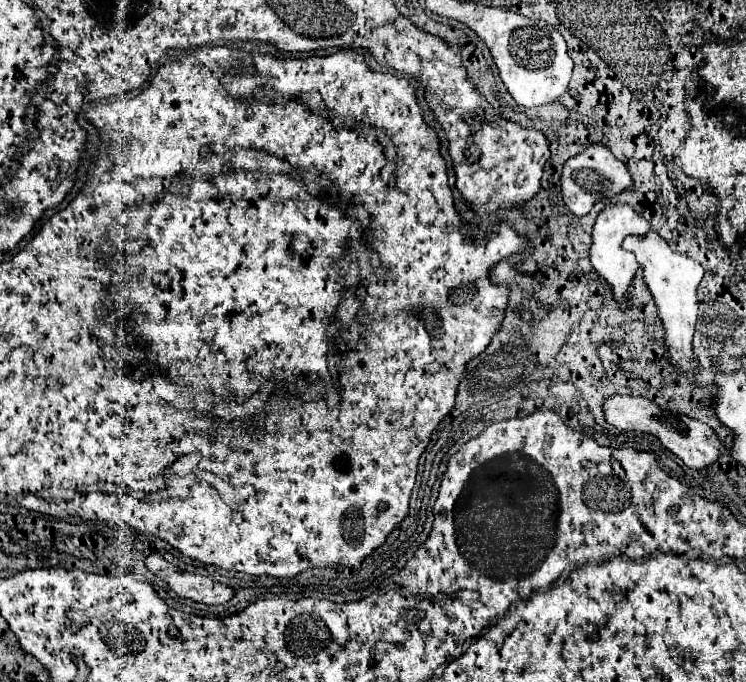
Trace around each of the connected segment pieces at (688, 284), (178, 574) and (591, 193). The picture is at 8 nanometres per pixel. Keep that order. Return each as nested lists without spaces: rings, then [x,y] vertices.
[[[649,231],[645,239],[637,239],[631,235],[631,239],[625,239],[623,247],[633,251],[639,265],[643,267],[645,285],[649,287],[649,293],[653,295],[657,315],[665,331],[665,351],[669,355],[669,365],[677,373],[695,377],[699,371],[699,363],[693,351],[693,333],[695,333],[695,321],[697,321],[697,311],[699,311],[697,285],[703,279],[703,267],[695,259],[675,253],[667,245],[667,241],[661,239],[655,231]]]
[[[151,553],[145,559],[145,565],[153,575],[157,575],[161,581],[165,581],[179,597],[187,597],[187,599],[193,599],[193,601],[205,603],[205,605],[223,605],[233,597],[231,587],[221,585],[209,577],[181,571],[175,565],[167,563],[157,553]]]
[[[587,143],[579,155],[571,157],[563,165],[563,173],[561,173],[563,201],[577,217],[587,215],[591,211],[591,207],[595,205],[595,201],[611,199],[613,195],[621,193],[629,185],[631,185],[629,171],[625,169],[625,165],[621,161],[617,161],[613,157],[613,153],[603,143]]]

